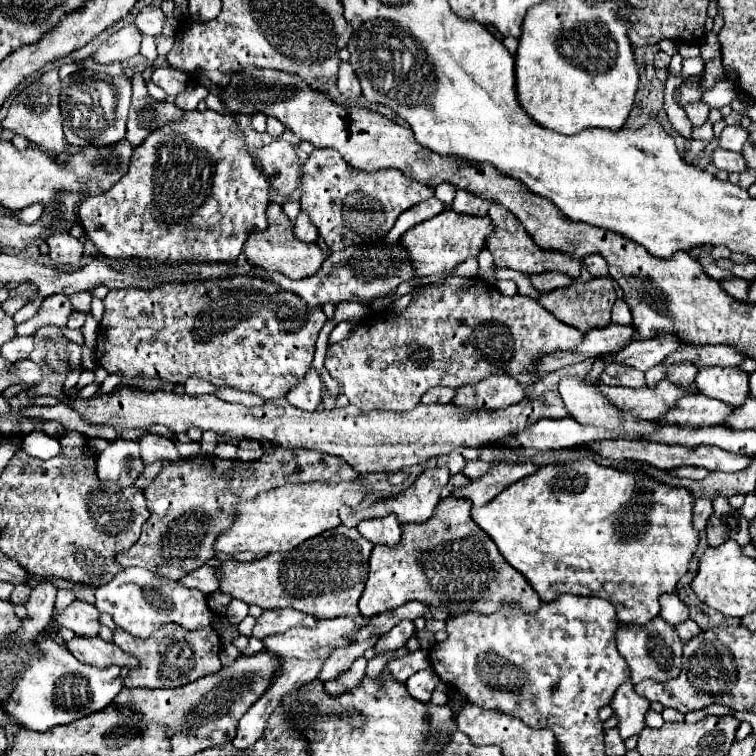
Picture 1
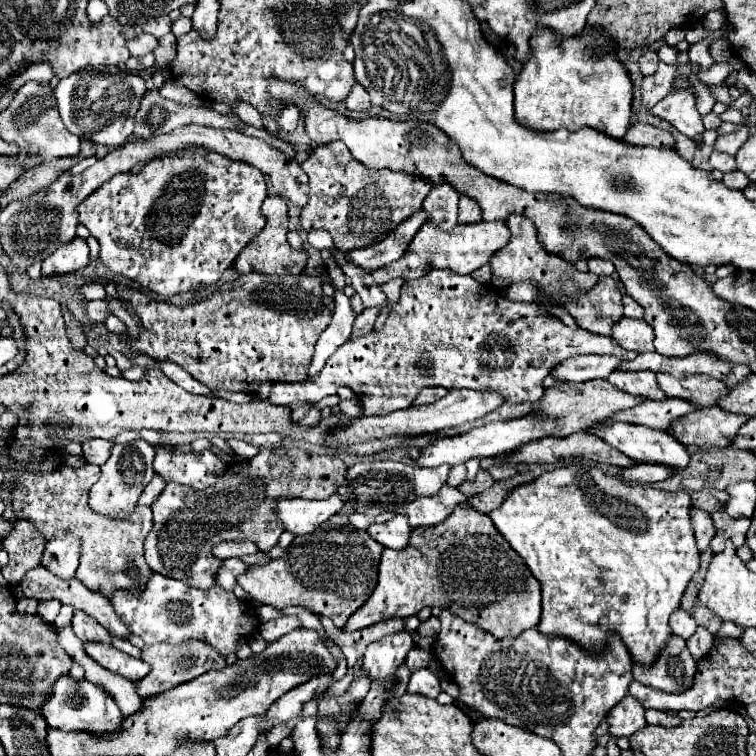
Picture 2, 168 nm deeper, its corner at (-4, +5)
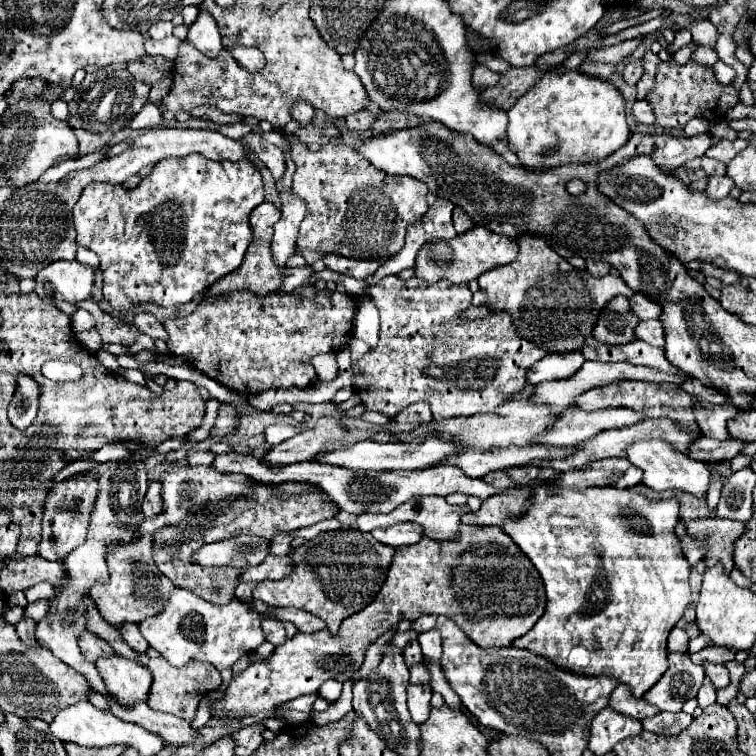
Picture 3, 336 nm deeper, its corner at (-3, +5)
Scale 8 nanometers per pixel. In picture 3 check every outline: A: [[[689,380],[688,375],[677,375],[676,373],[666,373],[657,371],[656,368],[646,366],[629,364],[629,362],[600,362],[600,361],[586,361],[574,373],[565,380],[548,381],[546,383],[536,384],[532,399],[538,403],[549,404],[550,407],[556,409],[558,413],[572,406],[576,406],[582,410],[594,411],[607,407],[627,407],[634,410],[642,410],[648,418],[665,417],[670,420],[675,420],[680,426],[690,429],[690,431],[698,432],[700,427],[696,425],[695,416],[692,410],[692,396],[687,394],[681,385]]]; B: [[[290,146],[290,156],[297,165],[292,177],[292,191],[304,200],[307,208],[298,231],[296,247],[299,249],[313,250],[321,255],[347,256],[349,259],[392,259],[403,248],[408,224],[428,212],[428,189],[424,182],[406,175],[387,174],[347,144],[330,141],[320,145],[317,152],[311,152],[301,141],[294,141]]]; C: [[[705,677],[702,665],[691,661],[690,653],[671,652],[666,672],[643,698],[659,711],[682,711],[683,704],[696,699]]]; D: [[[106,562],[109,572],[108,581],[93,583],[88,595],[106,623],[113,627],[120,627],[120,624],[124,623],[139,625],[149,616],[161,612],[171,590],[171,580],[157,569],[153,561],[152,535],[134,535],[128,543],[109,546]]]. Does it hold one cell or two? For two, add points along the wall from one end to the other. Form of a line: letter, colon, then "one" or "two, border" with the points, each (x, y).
A: two, border (680, 385), (671, 382), (621, 379), (613, 383), (587, 389), (571, 403), (572, 405)
B: one
C: one
D: one

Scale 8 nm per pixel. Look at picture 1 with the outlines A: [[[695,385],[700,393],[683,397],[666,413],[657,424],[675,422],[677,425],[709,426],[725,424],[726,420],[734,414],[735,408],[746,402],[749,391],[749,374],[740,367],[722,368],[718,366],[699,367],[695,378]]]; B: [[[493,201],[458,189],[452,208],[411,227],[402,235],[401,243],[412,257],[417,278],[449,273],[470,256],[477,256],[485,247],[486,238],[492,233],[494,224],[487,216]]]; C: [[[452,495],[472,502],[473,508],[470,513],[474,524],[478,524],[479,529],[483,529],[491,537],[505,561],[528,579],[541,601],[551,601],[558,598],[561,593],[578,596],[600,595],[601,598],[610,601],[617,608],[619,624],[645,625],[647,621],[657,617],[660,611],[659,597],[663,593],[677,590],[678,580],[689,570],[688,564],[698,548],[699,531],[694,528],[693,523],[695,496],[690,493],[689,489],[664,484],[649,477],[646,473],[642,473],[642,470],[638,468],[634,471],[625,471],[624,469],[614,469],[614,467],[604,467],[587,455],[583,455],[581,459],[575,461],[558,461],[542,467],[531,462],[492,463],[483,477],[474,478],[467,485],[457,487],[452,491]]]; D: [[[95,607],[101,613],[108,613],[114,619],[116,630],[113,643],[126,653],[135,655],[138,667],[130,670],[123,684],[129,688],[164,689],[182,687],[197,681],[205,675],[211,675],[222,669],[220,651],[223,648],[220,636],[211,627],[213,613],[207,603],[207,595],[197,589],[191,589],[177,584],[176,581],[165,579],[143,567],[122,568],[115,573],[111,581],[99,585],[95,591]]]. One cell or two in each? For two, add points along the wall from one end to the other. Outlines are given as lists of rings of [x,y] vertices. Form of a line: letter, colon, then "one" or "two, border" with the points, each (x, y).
A: two, border (700, 393), (702, 392), (707, 396), (717, 398), (735, 407)
B: two, border (451, 209), (469, 214), (486, 215)
C: two, border (539, 468), (513, 482), (484, 504), (473, 507)
D: two, border (210, 626), (190, 630), (176, 622), (168, 622), (145, 638), (131, 635), (118, 627)

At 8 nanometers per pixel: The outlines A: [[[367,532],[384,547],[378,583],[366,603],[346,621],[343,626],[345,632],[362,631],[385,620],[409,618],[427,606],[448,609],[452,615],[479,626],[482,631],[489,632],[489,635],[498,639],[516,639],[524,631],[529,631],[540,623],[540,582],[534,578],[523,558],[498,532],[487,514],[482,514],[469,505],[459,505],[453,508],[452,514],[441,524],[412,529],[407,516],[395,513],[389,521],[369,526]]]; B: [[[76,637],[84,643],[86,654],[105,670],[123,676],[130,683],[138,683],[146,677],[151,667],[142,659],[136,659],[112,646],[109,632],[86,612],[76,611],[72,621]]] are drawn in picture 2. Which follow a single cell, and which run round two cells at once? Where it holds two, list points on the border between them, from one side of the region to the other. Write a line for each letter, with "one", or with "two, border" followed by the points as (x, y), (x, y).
A: two, border (413, 529), (408, 538), (408, 544), (405, 547), (401, 549), (384, 547)
B: two, border (84, 643), (100, 642), (111, 645)

